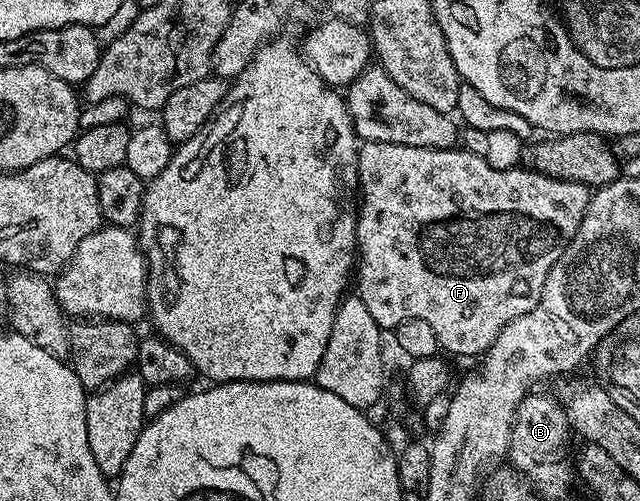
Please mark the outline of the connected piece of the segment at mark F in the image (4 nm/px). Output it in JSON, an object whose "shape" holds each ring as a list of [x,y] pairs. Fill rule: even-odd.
{"shape":[[[363,142],[359,147],[359,189],[361,201],[357,206],[355,220],[355,245],[357,247],[357,293],[365,300],[365,308],[377,320],[380,331],[391,332],[405,320],[426,320],[433,328],[439,341],[440,351],[451,354],[475,354],[482,356],[501,336],[501,332],[513,320],[525,316],[539,302],[545,288],[545,280],[557,260],[573,240],[581,220],[591,203],[592,191],[580,182],[570,182],[564,178],[550,178],[530,168],[502,170],[493,168],[474,149],[434,150],[433,148],[409,148],[405,144],[385,144],[384,142]]]}

